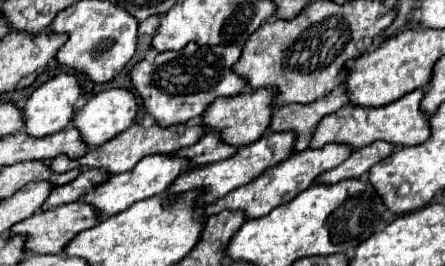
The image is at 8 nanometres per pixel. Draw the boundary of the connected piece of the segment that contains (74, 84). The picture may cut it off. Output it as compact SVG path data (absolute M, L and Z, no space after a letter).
M59 74L41 84L21 106L25 132L33 138L43 138L67 128L79 94L81 88L73 74Z

